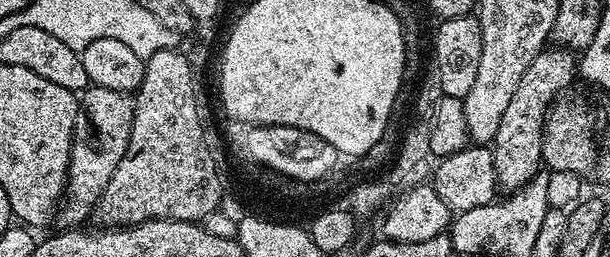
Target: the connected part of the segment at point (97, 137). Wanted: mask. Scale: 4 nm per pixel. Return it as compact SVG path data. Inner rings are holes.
M89 87L81 93L78 102L78 113L74 123L74 141L70 151L70 169L66 175L66 191L64 199L56 212L56 224L62 230L74 230L87 219L91 219L98 199L104 194L104 186L116 174L116 166L120 166L120 158L128 150L128 138L134 125L134 96Z

